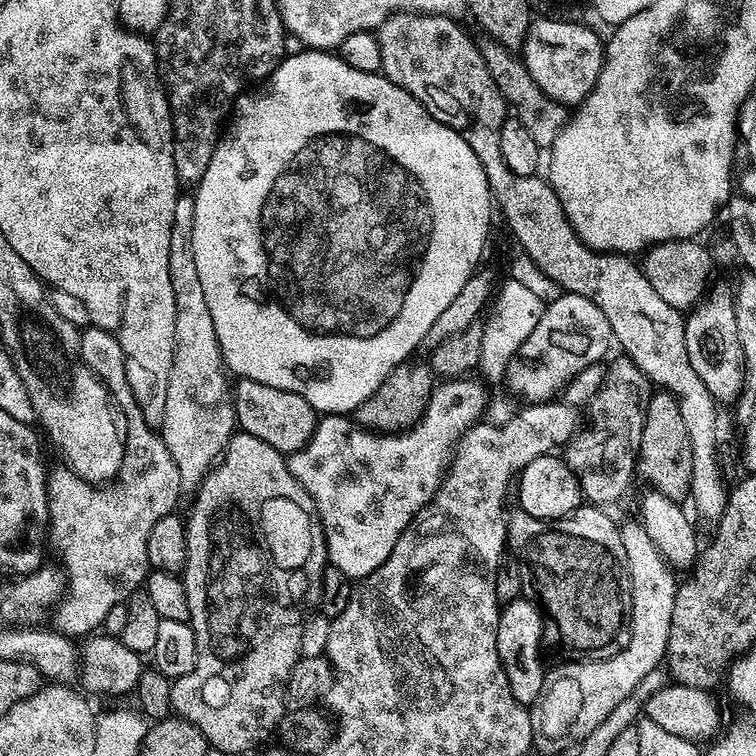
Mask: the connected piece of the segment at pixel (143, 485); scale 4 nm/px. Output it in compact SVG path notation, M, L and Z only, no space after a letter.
M88 326L80 333L80 359L92 375L108 387L109 394L126 414L126 442L122 464L111 482L97 486L68 466L53 472L51 469L46 476L46 540L51 551L53 548L60 555L66 577L66 595L55 605L54 628L69 638L84 638L95 633L103 625L106 613L113 606L125 603L148 579L146 542L150 539L150 530L158 518L173 515L177 511L176 503L182 499L178 466L174 466L174 458L170 458L170 450L166 450L166 442L159 431L149 428L146 418L142 418L130 382L126 382L122 346L118 346L106 330Z

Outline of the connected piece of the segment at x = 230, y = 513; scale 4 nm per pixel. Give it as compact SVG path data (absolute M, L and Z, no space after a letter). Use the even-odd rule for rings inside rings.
M243 430L233 435L222 459L201 482L194 494L194 499L196 502L192 506L192 514L188 514L186 518L188 557L182 579L186 586L186 598L190 598L190 623L196 632L198 654L194 670L172 681L172 712L179 719L198 726L198 730L202 730L202 734L208 739L212 748L218 748L226 754L248 752L255 744L263 745L265 743L263 740L277 731L279 720L285 714L288 674L301 657L300 638L306 619L304 603L308 600L308 591L312 587L315 589L321 583L328 564L328 547L324 544L324 528L320 525L320 518L316 515L316 507L310 494L306 494L303 486L290 474L285 453L274 450L274 446L262 442L262 438L254 438L254 434Z

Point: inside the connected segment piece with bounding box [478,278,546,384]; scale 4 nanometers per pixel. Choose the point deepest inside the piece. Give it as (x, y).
(514, 310)

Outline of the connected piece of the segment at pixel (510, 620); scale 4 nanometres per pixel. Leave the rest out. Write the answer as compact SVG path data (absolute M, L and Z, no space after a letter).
M519 598L505 603L500 609L498 618L498 658L502 670L506 670L506 682L510 682L510 694L518 702L531 706L544 689L546 669L540 661L540 635L546 629L546 620L541 609L531 600Z

